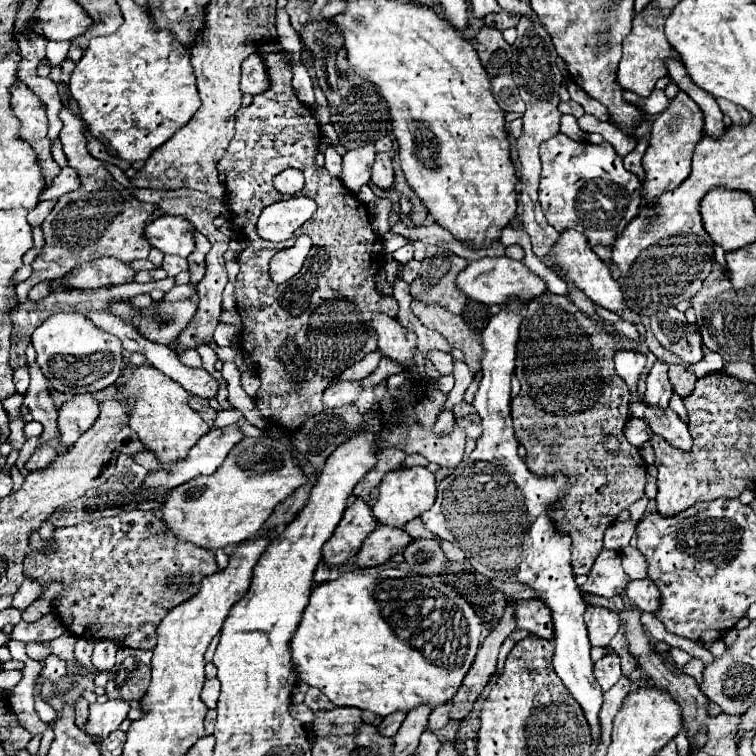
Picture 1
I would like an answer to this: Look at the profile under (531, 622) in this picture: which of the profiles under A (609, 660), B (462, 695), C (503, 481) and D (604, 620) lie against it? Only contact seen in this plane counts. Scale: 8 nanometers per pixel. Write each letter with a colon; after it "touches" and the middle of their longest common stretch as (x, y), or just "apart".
A: apart
B: touches (513, 612)
C: touches (551, 615)
D: apart

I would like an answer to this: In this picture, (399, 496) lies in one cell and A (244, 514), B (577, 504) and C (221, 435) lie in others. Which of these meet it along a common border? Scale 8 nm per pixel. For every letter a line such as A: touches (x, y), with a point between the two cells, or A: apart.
A: apart
B: apart
C: apart

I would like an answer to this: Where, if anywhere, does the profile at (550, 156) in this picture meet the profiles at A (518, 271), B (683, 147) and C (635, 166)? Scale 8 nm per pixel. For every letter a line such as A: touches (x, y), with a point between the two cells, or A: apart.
A: apart
B: touches (641, 193)
C: touches (629, 170)

